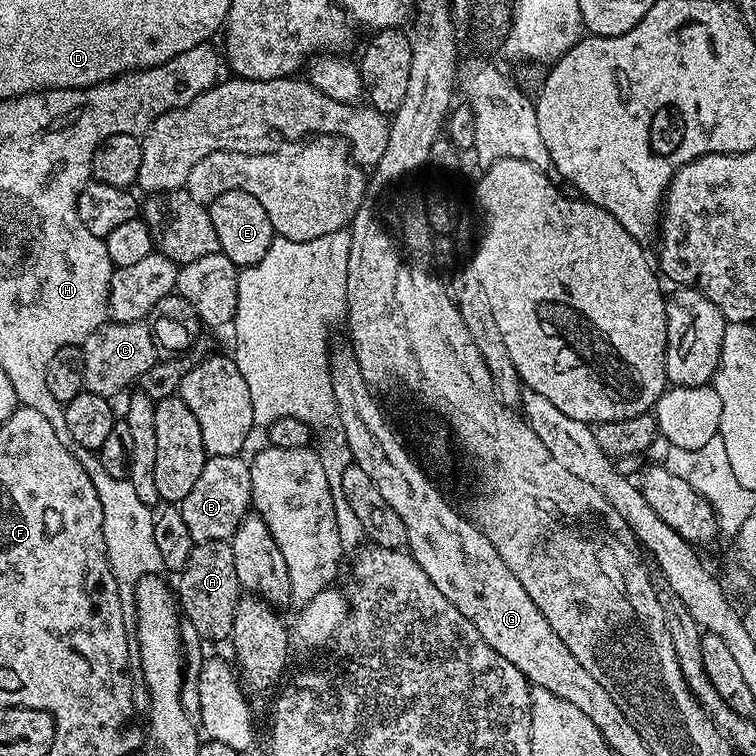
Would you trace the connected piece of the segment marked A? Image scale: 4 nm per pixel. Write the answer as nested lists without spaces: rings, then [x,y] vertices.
[[[201,540],[193,543],[186,566],[178,573],[174,592],[183,619],[204,640],[227,641],[232,635],[234,610],[238,606],[242,589],[234,571],[232,546],[226,540]]]

